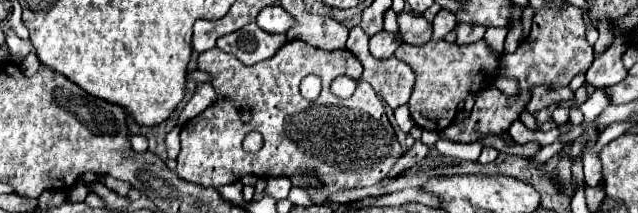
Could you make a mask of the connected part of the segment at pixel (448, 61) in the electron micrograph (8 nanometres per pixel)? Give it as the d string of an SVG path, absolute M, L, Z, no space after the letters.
M431 40L425 46L403 44L401 48L397 48L395 58L409 64L415 72L415 86L409 98L409 110L415 124L435 132L447 128L453 122L457 106L469 92L481 92L487 84L493 84L499 68L499 60L489 50L485 40L465 46L449 44L445 40Z

